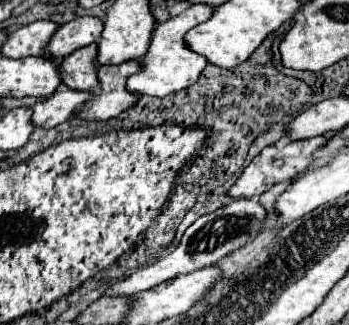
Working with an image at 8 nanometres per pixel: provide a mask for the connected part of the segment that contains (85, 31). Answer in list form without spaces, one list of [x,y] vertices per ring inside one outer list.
[[[75,17],[69,23],[61,25],[49,43],[43,49],[45,57],[51,59],[63,59],[69,53],[73,53],[79,47],[91,45],[95,39],[99,39],[101,33],[101,19],[97,17]]]

